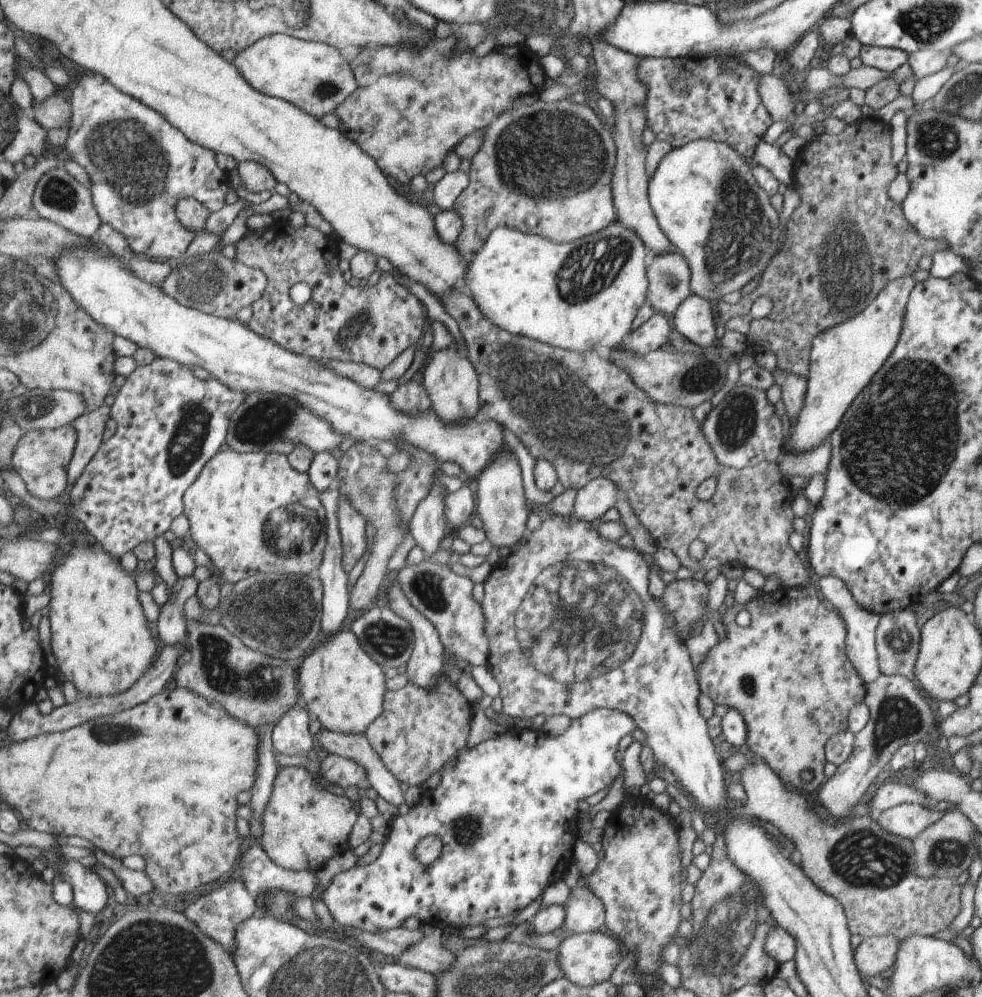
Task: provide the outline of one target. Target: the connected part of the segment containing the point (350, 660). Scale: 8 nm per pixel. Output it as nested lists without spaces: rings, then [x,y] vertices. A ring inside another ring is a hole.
[[[347,627],[327,637],[322,645],[306,656],[297,673],[305,708],[321,728],[363,734],[366,726],[382,712],[382,698],[385,696],[383,672]]]

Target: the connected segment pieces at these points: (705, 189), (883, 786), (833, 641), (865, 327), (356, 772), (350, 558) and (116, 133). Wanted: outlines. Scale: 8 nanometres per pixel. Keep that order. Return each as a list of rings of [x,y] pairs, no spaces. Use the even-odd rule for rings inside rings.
[[[697,139],[681,147],[672,148],[661,162],[659,162],[653,176],[650,180],[647,180],[647,182],[648,202],[655,214],[655,218],[657,218],[658,226],[662,229],[663,234],[666,235],[671,248],[677,253],[680,253],[688,264],[690,270],[690,290],[693,295],[711,298],[713,301],[714,298],[721,298],[721,296],[725,296],[725,294],[729,294],[729,292],[735,292],[735,290],[739,290],[741,286],[745,286],[749,280],[753,280],[753,278],[775,258],[777,240],[779,240],[779,236],[781,236],[781,232],[779,232],[779,222],[777,222],[777,212],[773,210],[773,205],[769,204],[766,191],[758,185],[757,180],[753,180],[753,176],[751,176],[751,172],[749,172],[749,166],[745,164],[745,160],[739,156],[737,151],[731,150],[730,146],[713,142],[711,139]]]
[[[895,780],[888,783],[881,782],[865,801],[868,799],[870,801],[867,809],[873,814],[873,818],[876,818],[880,812],[901,803],[919,803],[928,809],[933,808],[922,792],[916,791],[912,785],[895,783]]]
[[[813,584],[799,586],[799,588],[780,587],[768,593],[763,593],[762,596],[760,595],[758,597],[755,597],[743,604],[734,602],[731,606],[725,609],[725,612],[723,612],[721,618],[722,618],[722,624],[725,632],[725,637],[721,638],[720,640],[717,639],[717,643],[713,645],[711,648],[709,648],[709,651],[706,654],[705,659],[699,663],[698,675],[699,675],[699,682],[701,684],[701,692],[705,696],[708,696],[714,702],[715,705],[725,704],[725,706],[728,706],[729,709],[738,710],[739,714],[742,714],[742,717],[746,721],[746,726],[748,730],[746,746],[749,747],[750,754],[753,754],[755,757],[758,758],[758,760],[763,759],[767,763],[767,766],[769,766],[770,769],[774,771],[774,774],[780,778],[780,781],[783,782],[783,784],[789,782],[789,784],[791,784],[793,788],[797,788],[797,790],[805,790],[805,792],[811,792],[812,790],[817,791],[817,788],[819,788],[819,786],[825,781],[823,777],[823,764],[826,762],[826,758],[824,757],[824,744],[826,743],[826,740],[831,735],[836,735],[837,733],[842,733],[843,731],[847,730],[848,712],[850,711],[850,708],[852,706],[861,703],[861,700],[863,700],[863,694],[865,694],[865,688],[863,688],[863,678],[858,674],[858,671],[855,670],[855,666],[851,664],[847,656],[847,650],[846,650],[847,646],[845,643],[847,638],[847,626],[845,620],[842,618],[842,615],[837,610],[835,610],[835,608],[832,608],[831,610],[827,610],[827,608],[825,608],[825,606],[823,606],[823,604],[819,602],[819,598],[817,598],[817,592],[813,590]],[[741,610],[745,610],[745,612],[749,613],[749,624],[747,624],[747,626],[738,626],[735,623],[735,621],[733,621],[733,619],[735,618],[735,614],[737,614],[737,612],[741,612]],[[803,770],[811,770],[812,778],[809,782],[803,782],[803,780],[799,778]]]
[[[919,274],[898,276],[896,279],[891,279],[888,285],[884,286],[882,292],[878,293],[859,314],[841,324],[835,324],[835,326],[825,329],[813,338],[804,405],[794,422],[790,422],[791,436],[789,441],[783,444],[785,453],[800,453],[812,449],[823,439],[829,438],[833,429],[839,424],[841,416],[849,408],[851,401],[863,390],[875,372],[881,368],[881,365],[885,364],[886,358],[890,356],[902,327],[902,318],[909,293],[914,290],[914,286],[918,282]]]
[[[326,753],[321,761],[319,774],[329,783],[337,784],[343,789],[357,784],[364,778],[364,770],[352,760],[335,753]]]
[[[341,495],[338,510],[340,531],[342,534],[342,565],[349,572],[367,546],[364,518]]]
[[[91,73],[83,75],[78,81],[77,86],[74,88],[71,97],[72,103],[72,125],[70,126],[70,135],[68,136],[66,142],[66,150],[70,153],[70,158],[76,163],[83,165],[86,171],[88,171],[92,185],[89,186],[92,190],[92,195],[94,198],[94,203],[96,209],[98,210],[99,216],[103,223],[111,225],[115,230],[118,230],[128,242],[129,253],[135,254],[146,254],[149,258],[167,260],[168,258],[177,258],[181,262],[185,260],[185,254],[189,245],[193,242],[193,239],[197,234],[190,231],[178,217],[178,202],[186,198],[195,197],[199,199],[209,208],[211,212],[221,210],[227,202],[227,194],[230,191],[229,185],[229,172],[226,170],[221,170],[217,160],[215,160],[215,151],[208,149],[207,147],[202,147],[197,143],[191,142],[190,138],[187,138],[186,134],[183,134],[182,130],[179,130],[174,124],[167,120],[163,114],[159,114],[157,110],[145,106],[138,98],[119,90],[118,87],[114,85],[110,80],[107,80],[102,74]]]

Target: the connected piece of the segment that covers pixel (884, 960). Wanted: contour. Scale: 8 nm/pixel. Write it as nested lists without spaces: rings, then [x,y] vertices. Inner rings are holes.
[[[894,935],[872,936],[862,940],[854,954],[859,974],[864,977],[877,976],[883,970],[891,968],[896,960],[899,946]]]

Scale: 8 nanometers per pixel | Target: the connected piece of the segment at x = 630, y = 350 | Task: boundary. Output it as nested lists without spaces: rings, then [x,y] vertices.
[[[654,312],[641,326],[629,332],[627,344],[624,346],[619,344],[615,348],[620,348],[621,351],[637,357],[646,355],[666,344],[671,329],[665,316]]]

